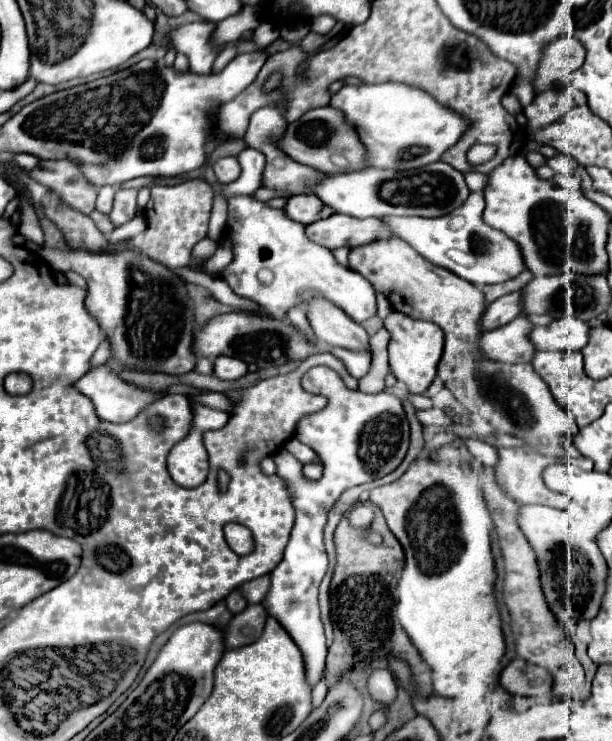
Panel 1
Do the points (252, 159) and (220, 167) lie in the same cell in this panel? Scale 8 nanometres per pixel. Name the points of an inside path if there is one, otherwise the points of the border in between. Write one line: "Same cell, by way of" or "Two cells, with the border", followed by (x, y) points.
Two cells, with the border (218, 184), (232, 183), (234, 182), (234, 180), (237, 180), (240, 177), (241, 166), (238, 162), (237, 156)

